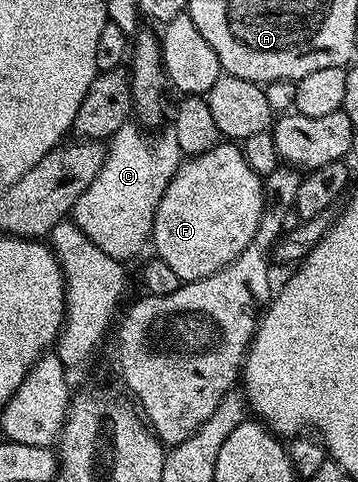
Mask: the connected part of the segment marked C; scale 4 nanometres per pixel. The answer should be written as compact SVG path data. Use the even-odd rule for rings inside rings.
M131 120L108 139L106 159L92 184L84 188L80 200L76 200L72 211L72 221L84 232L85 236L118 262L125 263L126 258L134 258L142 249L147 249L154 233L154 217L156 208L172 180L172 176L178 171L184 161L182 150L176 144L176 136L173 132L158 134L149 142L145 138L143 127L137 121Z

